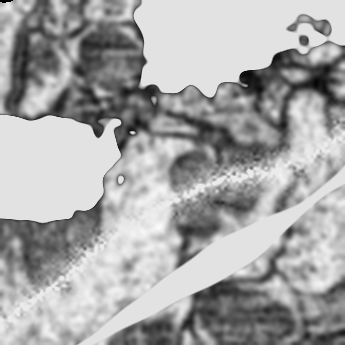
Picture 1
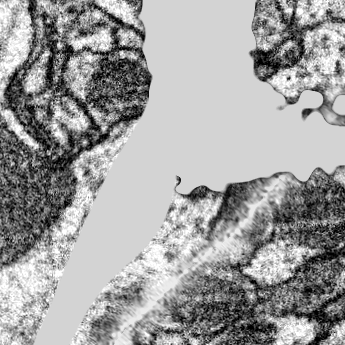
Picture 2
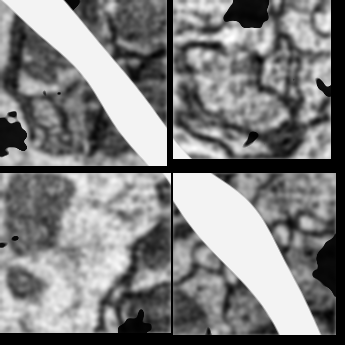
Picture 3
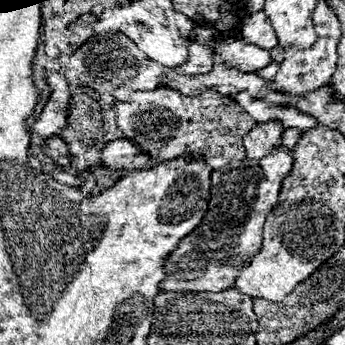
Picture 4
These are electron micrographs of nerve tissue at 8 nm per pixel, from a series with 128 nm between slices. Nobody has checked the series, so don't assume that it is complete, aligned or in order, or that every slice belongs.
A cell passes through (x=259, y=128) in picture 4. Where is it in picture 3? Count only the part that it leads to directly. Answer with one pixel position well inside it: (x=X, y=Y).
(x=274, y=70)

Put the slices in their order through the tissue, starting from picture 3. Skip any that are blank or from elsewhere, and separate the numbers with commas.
3, 1, 4, 2

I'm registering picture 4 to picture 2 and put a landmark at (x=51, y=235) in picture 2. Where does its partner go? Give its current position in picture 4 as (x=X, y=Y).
(x=90, y=274)

